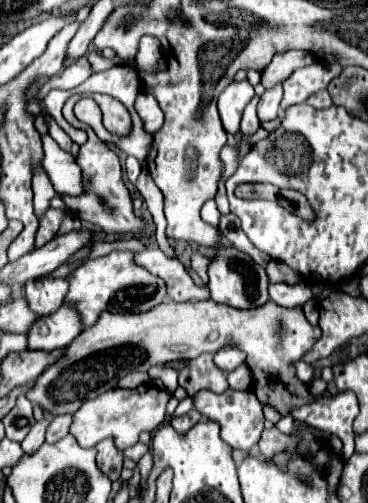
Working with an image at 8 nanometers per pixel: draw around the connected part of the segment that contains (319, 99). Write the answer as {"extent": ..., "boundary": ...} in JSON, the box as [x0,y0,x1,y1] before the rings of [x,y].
{"extent":[306,90,332,108],"boundary":[[[320,90],[318,94],[310,96],[306,102],[310,106],[314,106],[314,108],[330,108],[332,106],[332,98],[330,98],[330,94],[326,90]]]}

